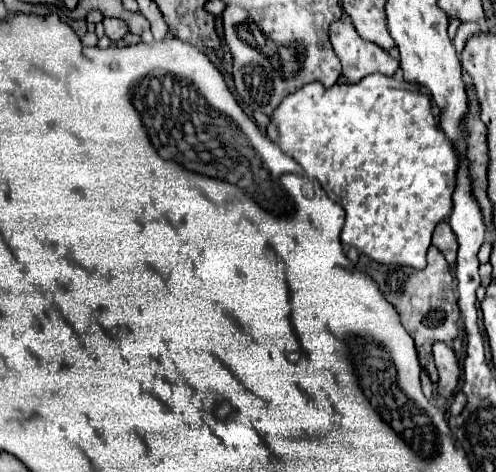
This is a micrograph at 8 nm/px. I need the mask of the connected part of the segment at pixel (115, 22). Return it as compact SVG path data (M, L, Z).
M104 19L104 27L106 27L106 35L112 41L118 41L128 33L128 25L122 19Z

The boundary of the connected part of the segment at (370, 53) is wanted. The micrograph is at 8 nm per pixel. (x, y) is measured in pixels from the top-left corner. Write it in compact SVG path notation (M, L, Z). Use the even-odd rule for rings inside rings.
M344 21L332 23L330 43L342 63L342 77L350 83L356 83L372 73L382 73L390 77L398 69L398 61L392 59L376 43L364 41L356 33L352 23Z

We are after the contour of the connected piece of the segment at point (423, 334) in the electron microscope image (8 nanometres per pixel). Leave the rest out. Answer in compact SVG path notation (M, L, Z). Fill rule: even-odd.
M428 249L428 265L424 269L410 269L410 267L388 267L388 265L378 265L366 255L360 255L360 261L356 263L358 271L364 271L370 275L382 295L392 303L400 315L402 327L408 331L408 335L414 339L420 365L428 371L432 383L438 381L438 373L432 361L432 345L436 341L452 343L452 339L458 335L458 305L456 305L456 279L450 273L450 265L446 263L444 255L436 249Z

